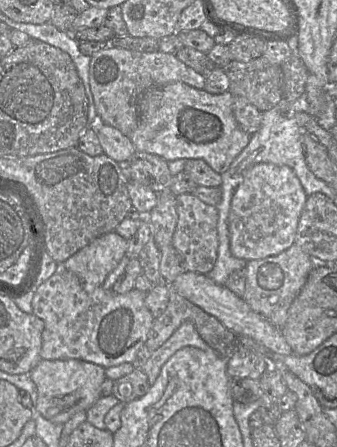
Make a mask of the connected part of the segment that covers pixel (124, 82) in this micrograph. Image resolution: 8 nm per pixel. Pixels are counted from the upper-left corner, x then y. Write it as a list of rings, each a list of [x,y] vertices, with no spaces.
[[[105,48],[91,56],[89,85],[100,121],[130,138],[138,124],[138,100],[150,88],[182,82],[204,89],[205,77],[170,53],[139,52],[123,48]]]

